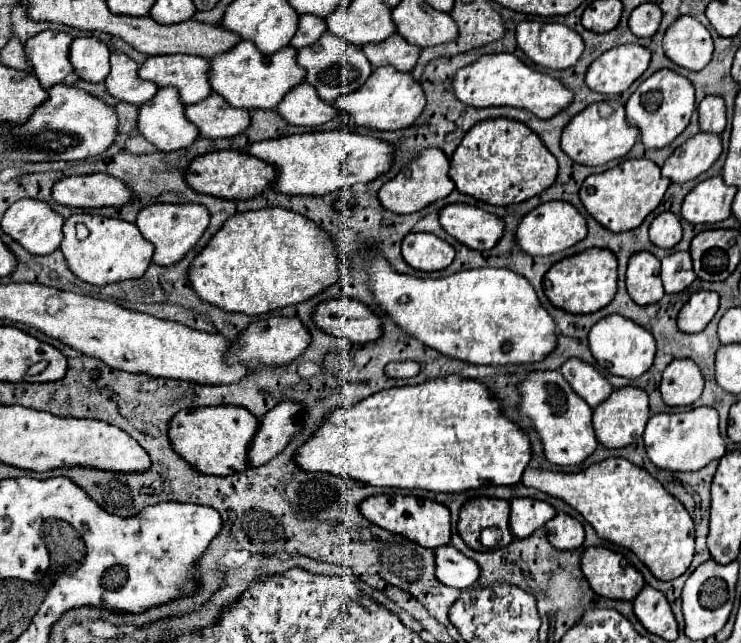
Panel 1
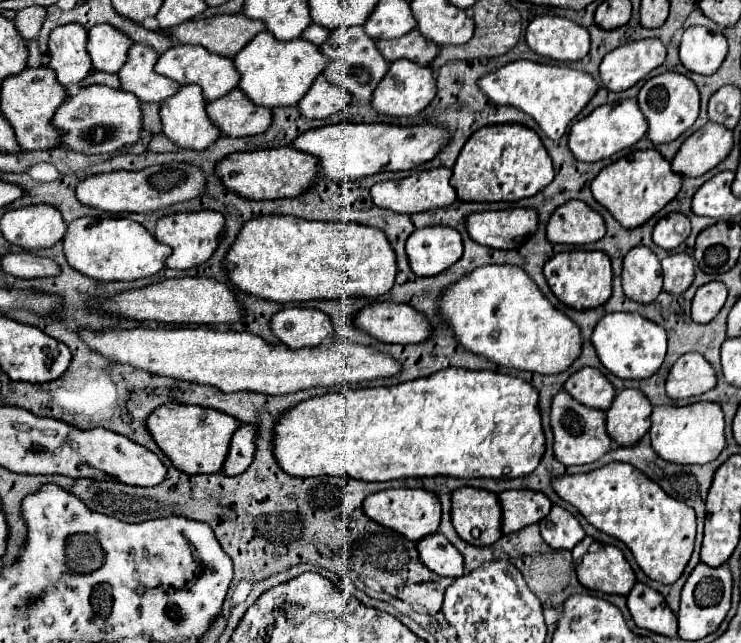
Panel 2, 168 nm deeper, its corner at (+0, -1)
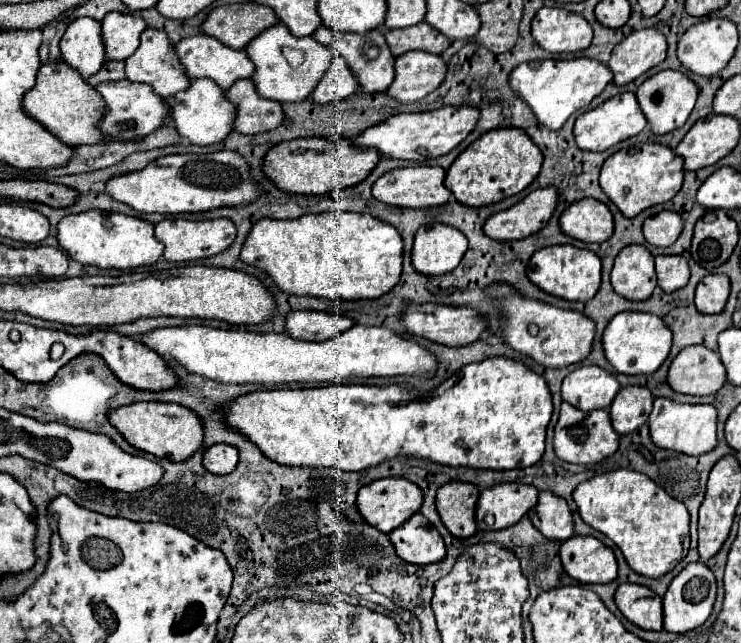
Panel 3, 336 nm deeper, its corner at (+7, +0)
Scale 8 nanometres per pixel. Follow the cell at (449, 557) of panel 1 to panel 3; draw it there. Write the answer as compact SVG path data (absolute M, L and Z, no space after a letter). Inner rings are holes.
M421 512L393 530L389 536L399 558L409 564L435 564L441 562L447 554L441 534L427 522Z

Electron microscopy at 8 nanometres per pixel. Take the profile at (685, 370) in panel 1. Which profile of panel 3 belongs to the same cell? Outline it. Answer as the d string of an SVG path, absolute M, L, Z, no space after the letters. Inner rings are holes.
M705 346L683 348L669 366L667 384L679 394L715 394L725 384L725 368L719 354Z

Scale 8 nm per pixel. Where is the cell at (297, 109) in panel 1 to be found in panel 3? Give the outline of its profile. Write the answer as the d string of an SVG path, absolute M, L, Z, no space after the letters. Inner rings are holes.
M335 56L329 70L323 74L321 82L313 88L311 100L317 104L331 104L351 96L357 88L359 84L353 78L347 62L341 56Z

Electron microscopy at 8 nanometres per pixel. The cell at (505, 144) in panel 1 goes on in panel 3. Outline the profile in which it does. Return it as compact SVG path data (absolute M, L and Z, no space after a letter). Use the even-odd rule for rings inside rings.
M497 128L481 134L451 164L445 186L465 206L487 206L525 190L541 172L543 154L521 128Z

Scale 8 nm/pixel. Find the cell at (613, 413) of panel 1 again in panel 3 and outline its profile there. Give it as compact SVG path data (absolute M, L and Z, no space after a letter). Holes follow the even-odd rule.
M643 386L621 388L609 408L613 428L619 434L635 432L639 426L643 426L647 422L651 404L653 404L653 396L647 388L643 388Z

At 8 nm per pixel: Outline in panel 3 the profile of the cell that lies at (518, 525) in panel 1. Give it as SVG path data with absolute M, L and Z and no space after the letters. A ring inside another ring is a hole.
M497 484L485 488L477 502L477 524L481 530L503 530L519 522L537 506L539 492L529 484Z

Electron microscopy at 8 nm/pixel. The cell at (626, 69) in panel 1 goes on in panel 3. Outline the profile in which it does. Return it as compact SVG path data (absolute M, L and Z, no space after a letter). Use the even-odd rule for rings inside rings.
M643 28L633 32L623 42L619 42L609 60L609 70L613 72L613 84L625 86L637 76L645 74L667 56L667 40L655 28Z

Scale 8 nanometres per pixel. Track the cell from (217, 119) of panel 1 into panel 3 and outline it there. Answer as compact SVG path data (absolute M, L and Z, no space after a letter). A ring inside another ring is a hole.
M237 80L225 94L229 96L229 102L233 102L237 110L233 130L241 134L269 132L283 122L281 104L275 100L257 98L251 80Z

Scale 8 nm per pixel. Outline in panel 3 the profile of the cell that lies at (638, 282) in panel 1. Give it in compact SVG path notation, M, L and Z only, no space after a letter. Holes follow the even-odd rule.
M639 244L625 246L615 258L611 284L627 300L647 300L657 286L651 252Z

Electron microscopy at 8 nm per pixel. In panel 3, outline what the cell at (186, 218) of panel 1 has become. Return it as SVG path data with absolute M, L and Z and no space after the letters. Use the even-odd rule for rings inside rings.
M165 218L155 226L157 240L165 246L163 256L169 262L189 262L215 256L223 252L235 240L235 226L229 218L215 218L215 220L183 220L183 218Z

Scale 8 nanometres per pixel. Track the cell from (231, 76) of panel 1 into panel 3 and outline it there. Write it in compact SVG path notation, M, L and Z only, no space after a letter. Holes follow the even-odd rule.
M275 24L255 36L247 46L245 52L249 60L255 64L255 72L251 76L255 90L261 98L275 100L275 102L301 102L305 100L311 90L317 86L323 72L329 69L333 54L328 47L315 42L313 38L297 38L289 34L283 24Z

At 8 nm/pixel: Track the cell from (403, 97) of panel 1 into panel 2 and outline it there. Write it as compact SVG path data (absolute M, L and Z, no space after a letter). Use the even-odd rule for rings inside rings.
M398 59L390 65L388 75L382 79L376 95L372 97L372 107L378 113L386 113L390 117L414 117L418 115L432 99L436 97L436 79L428 65L414 63L410 59Z

